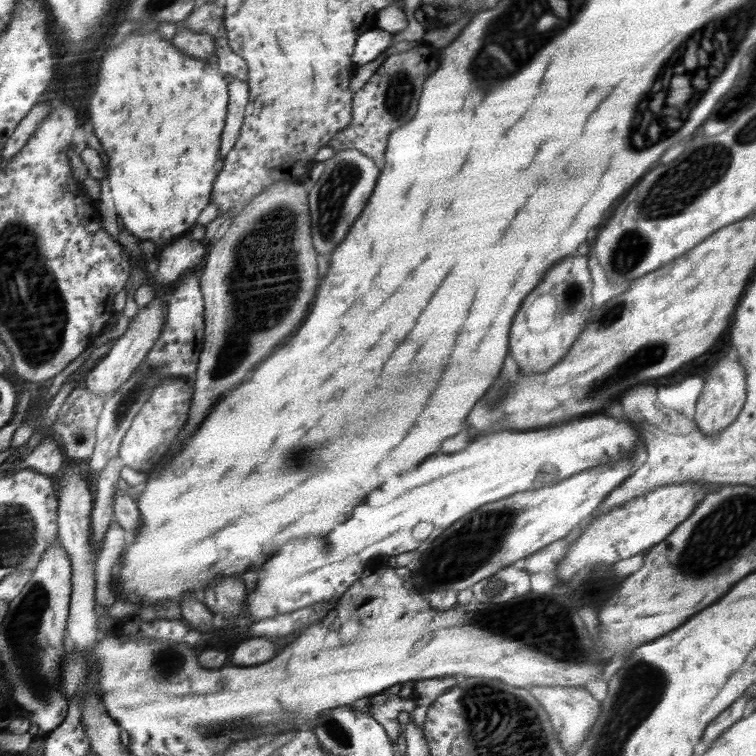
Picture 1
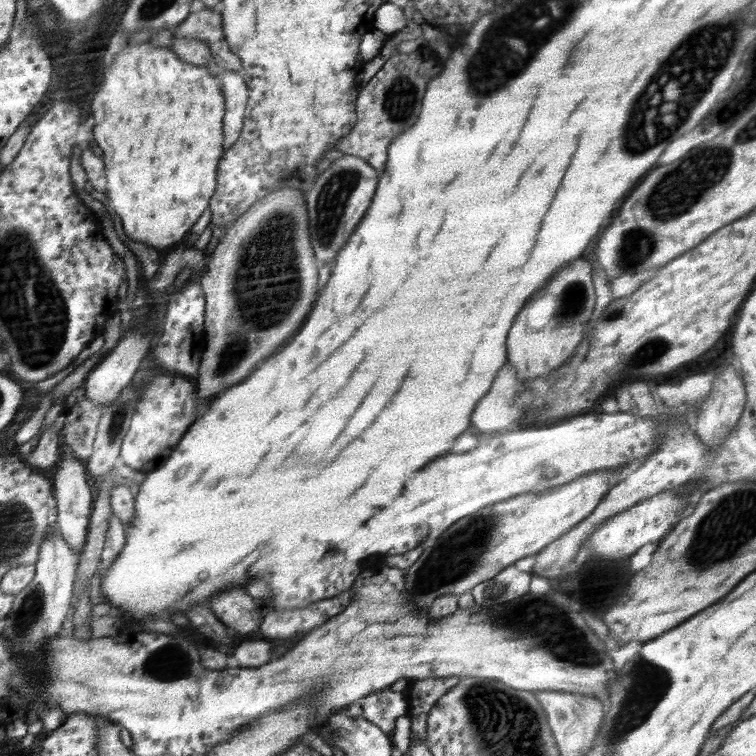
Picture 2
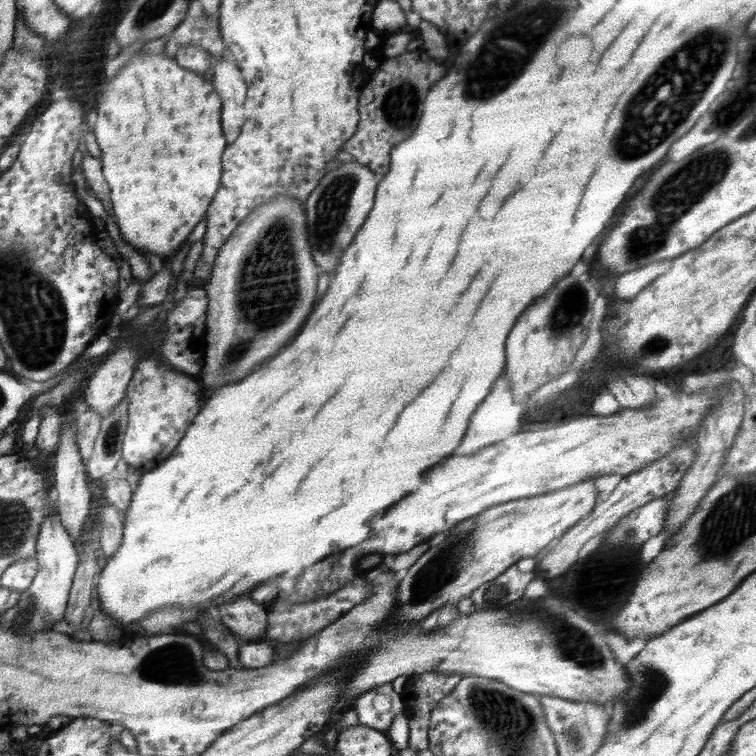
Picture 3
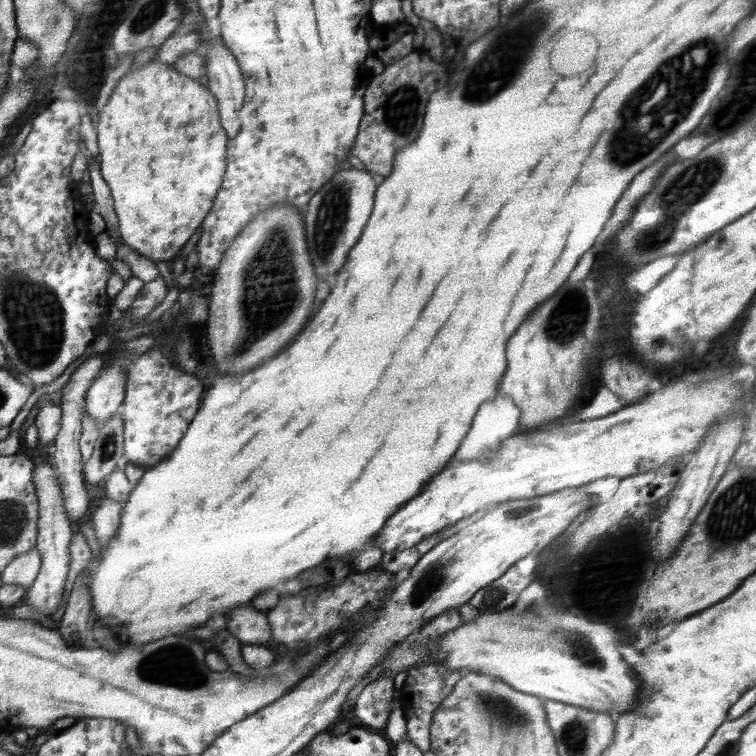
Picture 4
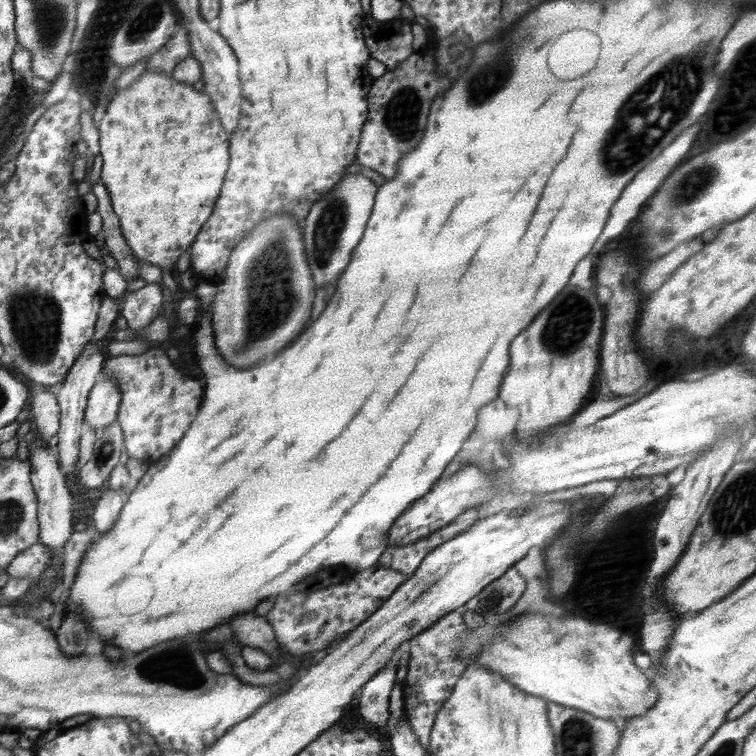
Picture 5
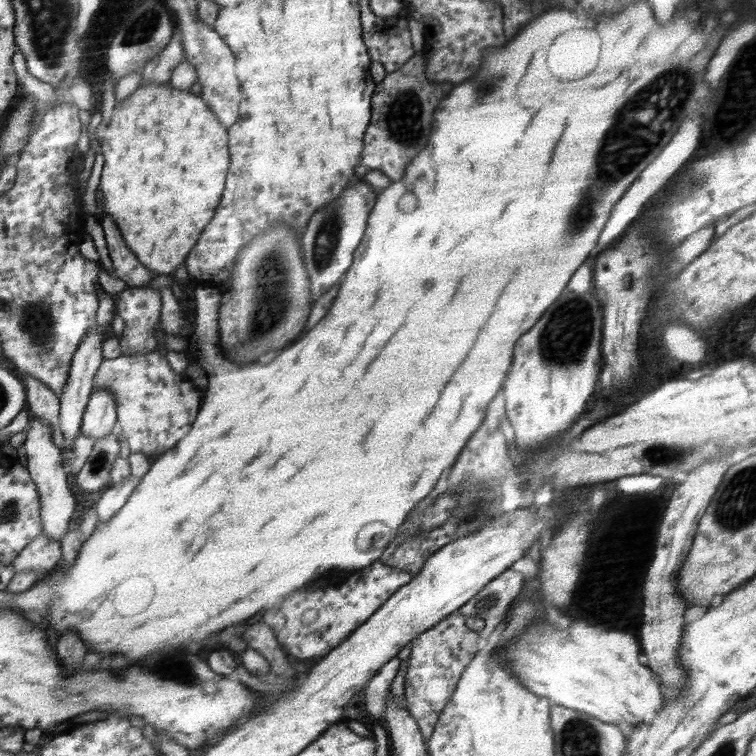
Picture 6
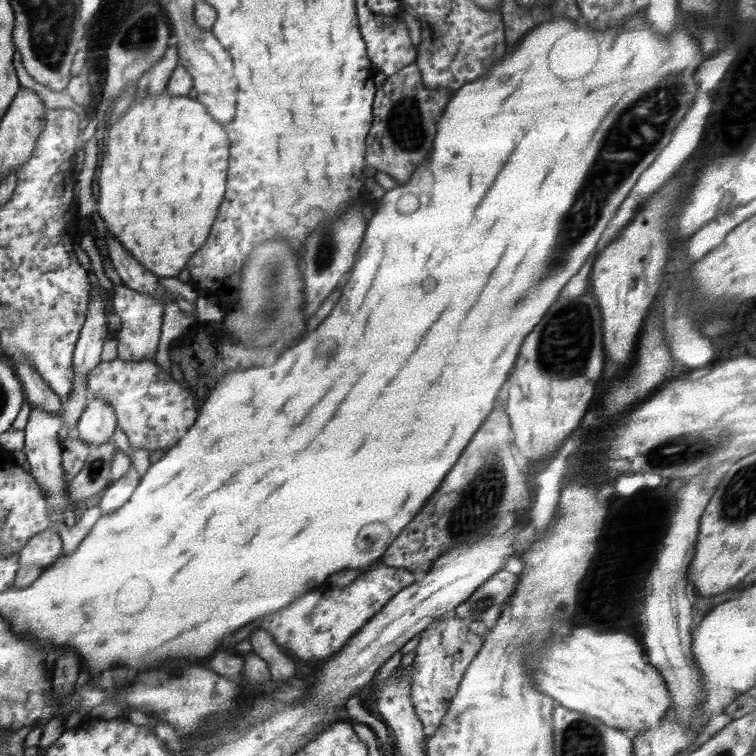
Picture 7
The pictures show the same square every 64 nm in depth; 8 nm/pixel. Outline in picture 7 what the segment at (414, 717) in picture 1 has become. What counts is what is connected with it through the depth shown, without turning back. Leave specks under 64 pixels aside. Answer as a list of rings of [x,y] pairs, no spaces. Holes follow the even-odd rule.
[[[456,616],[440,622],[432,630],[426,629],[421,636],[413,651],[415,656],[410,671],[410,700],[416,716],[420,718],[424,734],[429,737],[440,727],[468,665],[481,650],[484,636],[474,634],[469,624]]]

